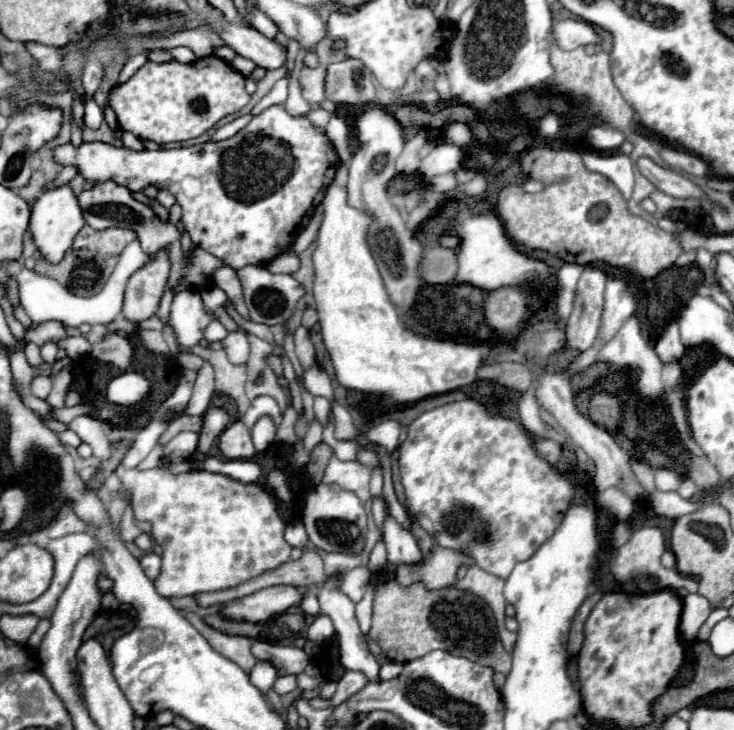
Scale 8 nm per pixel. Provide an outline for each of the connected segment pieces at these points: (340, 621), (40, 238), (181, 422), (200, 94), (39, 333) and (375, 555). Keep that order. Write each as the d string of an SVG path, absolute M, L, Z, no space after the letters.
M331 574L327 578L327 582L321 586L321 590L317 592L317 598L319 598L319 604L321 604L321 614L327 614L331 620L333 620L333 626L335 626L335 632L337 632L337 638L339 638L339 652L341 652L341 664L347 668L347 670L359 670L363 674L367 674L373 682L377 682L377 674L379 674L379 664L377 660L373 658L373 654L367 650L367 644L365 644L365 638L359 630L359 624L357 624L357 618L355 618L355 602L345 594L341 592L341 578L339 574Z
M69 184L57 186L57 188L49 188L45 190L33 204L31 208L31 222L29 222L29 230L33 234L35 246L39 248L41 256L45 256L51 264L57 264L57 260L61 260L61 256L71 248L77 232L85 226L85 218L77 200L77 194L73 192L73 188Z
M181 416L181 418L177 418L175 422L171 422L171 426L167 428L167 432L161 436L161 444L163 442L169 442L173 436L177 436L179 432L183 432L183 430L195 430L195 432L199 432L201 430L201 418L189 418L189 416Z
M217 56L201 58L193 64L181 64L181 62L167 62L167 64L155 64L147 62L141 66L135 76L125 82L123 86L115 86L109 94L109 104L113 106L119 128L129 130L141 140L153 140L157 144L167 144L167 142L181 142L181 140L191 140L213 128L221 118L229 114L237 114L241 108L249 104L249 94L245 92L245 78L235 72L225 60Z
M49 322L49 324L37 324L35 328L27 330L27 340L35 342L42 346L45 342L53 342L57 344L61 338L65 338L65 328L57 322Z
M379 540L379 542L375 544L375 548L371 550L371 556L369 556L369 570L371 570L371 572L379 572L385 564L387 564L385 542L383 542L383 540Z

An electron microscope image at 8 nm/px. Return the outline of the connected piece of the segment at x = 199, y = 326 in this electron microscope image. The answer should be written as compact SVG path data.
M197 290L179 292L171 304L169 326L175 332L179 348L193 348L203 340L205 328L215 320L215 316L205 310L203 300Z

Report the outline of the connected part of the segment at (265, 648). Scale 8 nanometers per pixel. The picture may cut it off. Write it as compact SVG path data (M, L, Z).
M253 642L253 656L257 660L271 662L275 666L277 676L285 674L301 674L305 666L309 664L309 656L295 644L281 646L281 644L269 644L269 642Z

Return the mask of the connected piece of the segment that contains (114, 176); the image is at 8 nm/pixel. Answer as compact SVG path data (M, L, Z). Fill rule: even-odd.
M283 106L267 108L233 138L221 142L205 142L177 150L159 148L155 152L137 152L105 142L81 142L79 146L67 142L53 148L53 162L59 166L73 164L77 166L77 172L91 182L113 180L121 186L127 186L131 192L139 192L145 186L169 190L183 208L181 220L185 230L191 234L193 244L221 258L233 270L239 270L247 264L267 264L269 260L283 254L309 224L339 168L339 156L331 140L317 132L305 116L291 116Z

